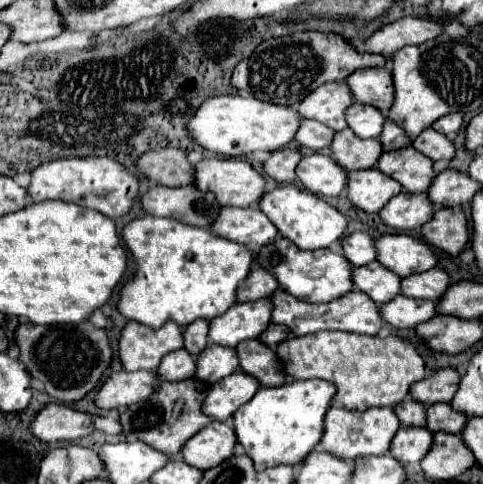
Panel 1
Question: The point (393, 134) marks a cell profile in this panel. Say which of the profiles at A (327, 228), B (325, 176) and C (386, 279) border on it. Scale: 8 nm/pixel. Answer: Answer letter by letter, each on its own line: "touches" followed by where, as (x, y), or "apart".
A: apart
B: apart
C: apart

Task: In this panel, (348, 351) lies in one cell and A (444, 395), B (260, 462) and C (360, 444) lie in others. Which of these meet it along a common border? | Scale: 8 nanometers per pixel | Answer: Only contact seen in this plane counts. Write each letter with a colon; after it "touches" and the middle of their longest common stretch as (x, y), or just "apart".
A: touches (414, 383)
B: touches (321, 379)
C: touches (359, 410)

